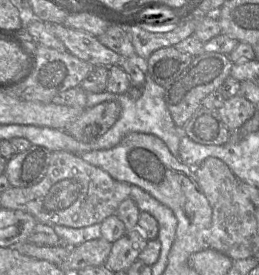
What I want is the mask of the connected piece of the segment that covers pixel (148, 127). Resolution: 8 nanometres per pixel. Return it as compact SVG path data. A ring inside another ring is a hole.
M140 58L140 68L145 73L145 83L142 87L142 94L138 99L132 99L126 94L113 94L108 91L102 93L86 92L87 108L105 101L117 101L121 105L121 115L114 125L95 142L84 143L89 145L89 151L107 150L118 145L121 140L129 133L139 132L152 134L160 138L168 147L170 152L177 157L179 153L181 129L179 129L166 106L164 99L165 88L157 84L147 73L146 59Z

